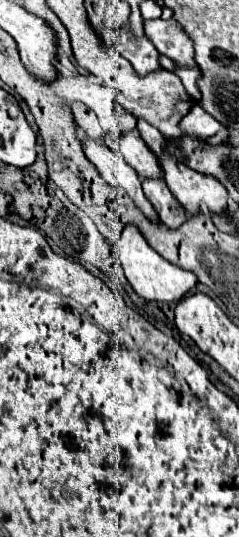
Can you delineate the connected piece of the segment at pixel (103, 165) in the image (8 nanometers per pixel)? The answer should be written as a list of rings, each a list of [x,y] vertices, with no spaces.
[[[82,138],[82,144],[84,144],[84,152],[86,152],[86,156],[88,156],[88,158],[90,158],[90,162],[98,168],[100,176],[102,176],[108,184],[118,186],[118,188],[124,188],[124,190],[126,190],[126,194],[134,200],[134,204],[142,210],[142,214],[144,214],[146,218],[150,218],[150,220],[152,220],[152,224],[162,226],[162,224],[158,224],[158,216],[154,216],[154,208],[150,208],[150,202],[146,200],[146,196],[144,196],[144,192],[142,192],[142,182],[140,182],[138,174],[134,172],[134,168],[130,168],[130,166],[126,164],[124,156],[122,156],[120,152],[110,150],[108,146],[102,146],[102,144],[98,144],[98,142],[94,142],[94,140],[90,140],[90,138]]]

